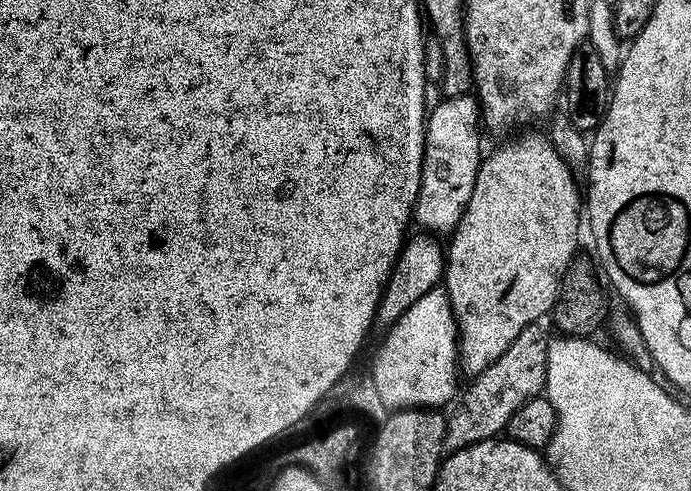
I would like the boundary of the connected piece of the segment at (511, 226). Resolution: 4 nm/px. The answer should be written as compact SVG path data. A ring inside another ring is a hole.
M543 131L540 132L524 132L521 136L516 136L513 140L508 140L505 144L500 144L492 153L485 155L480 162L480 169L478 170L478 178L474 178L474 194L470 194L470 202L466 202L466 210L462 214L462 218L458 222L456 231L451 233L450 239L452 241L447 241L446 244L446 259L444 262L444 278L442 281L442 287L448 294L448 301L452 307L452 313L456 319L456 331L458 333L458 368L461 373L464 372L468 375L468 378L475 378L482 374L482 370L489 368L492 363L498 358L502 358L502 354L506 354L506 350L514 342L514 338L518 338L518 334L522 334L522 330L526 330L526 326L535 324L537 322L543 321L543 316L546 317L553 311L555 306L558 304L560 298L561 288L563 286L564 275L566 275L568 268L571 266L574 257L577 255L578 250L576 250L576 243L580 240L580 224L582 228L582 188L576 185L576 176L574 168L563 160L558 154L558 150L555 149Z

